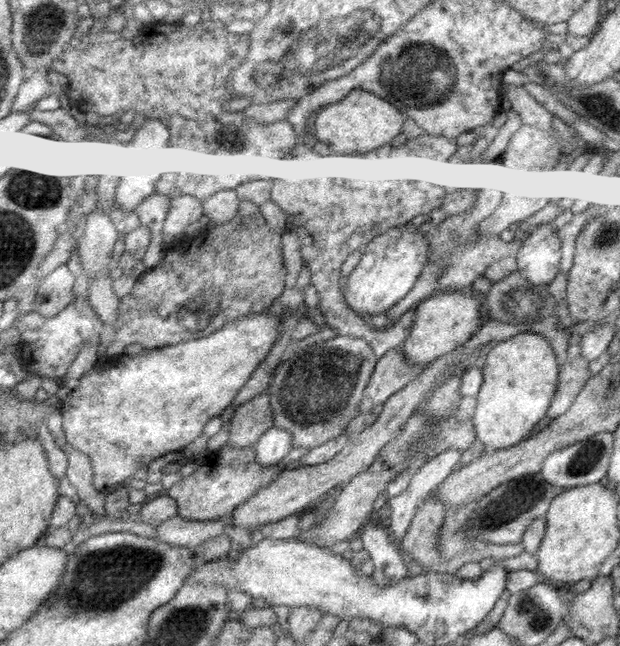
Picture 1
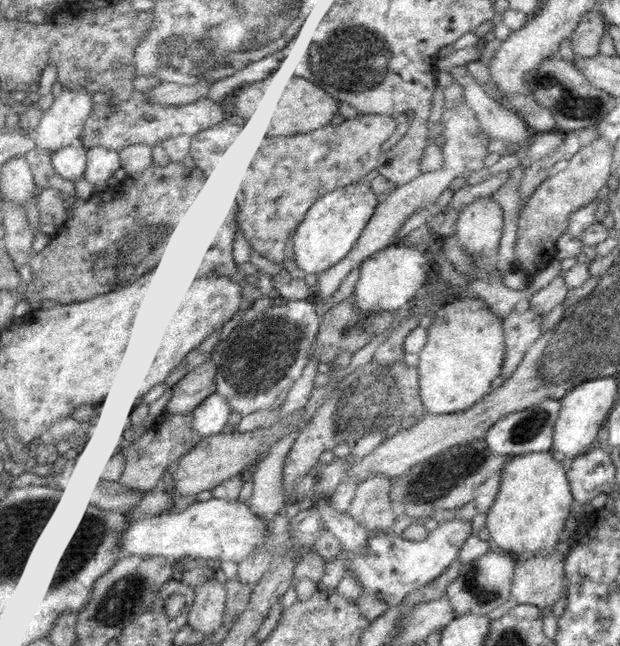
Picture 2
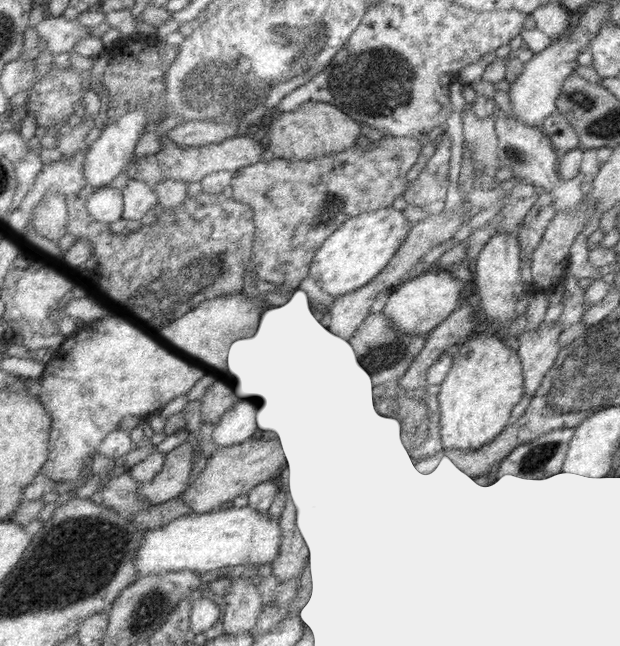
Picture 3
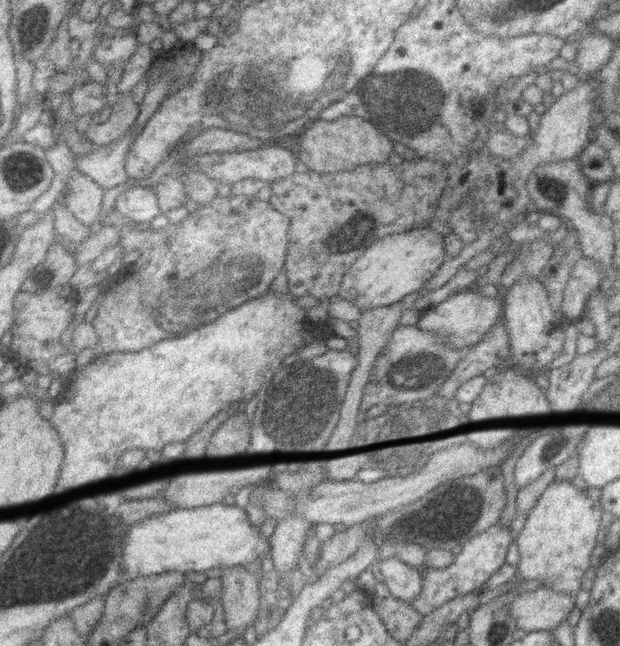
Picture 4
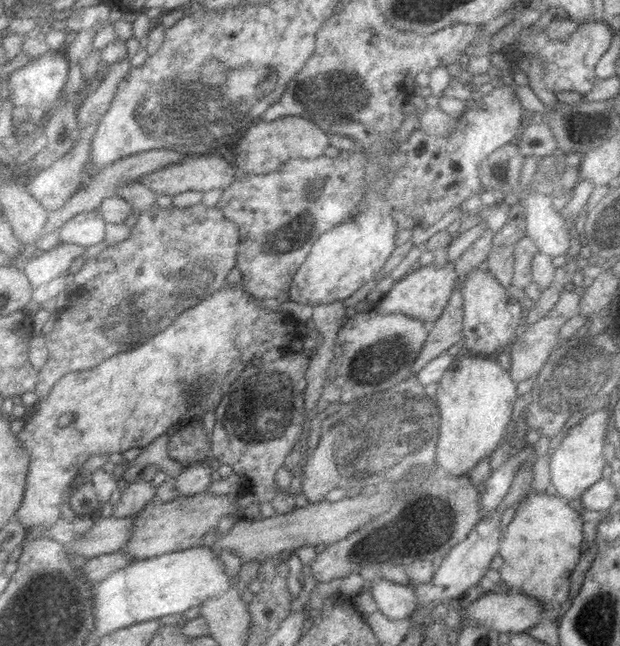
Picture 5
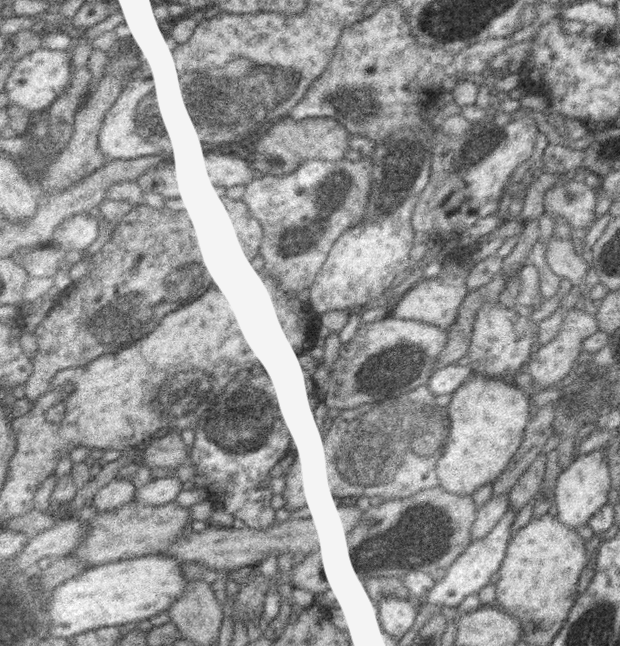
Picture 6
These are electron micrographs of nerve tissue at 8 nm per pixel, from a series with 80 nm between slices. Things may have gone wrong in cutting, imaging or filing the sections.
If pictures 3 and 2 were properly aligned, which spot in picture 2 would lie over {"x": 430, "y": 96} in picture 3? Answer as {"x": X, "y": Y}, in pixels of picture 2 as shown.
{"x": 405, "y": 74}

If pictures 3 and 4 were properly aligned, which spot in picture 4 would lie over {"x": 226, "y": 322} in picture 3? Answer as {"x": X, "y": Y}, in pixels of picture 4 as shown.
{"x": 256, "y": 333}

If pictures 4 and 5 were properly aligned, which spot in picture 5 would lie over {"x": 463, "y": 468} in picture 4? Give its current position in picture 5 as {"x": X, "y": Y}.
{"x": 436, "y": 480}

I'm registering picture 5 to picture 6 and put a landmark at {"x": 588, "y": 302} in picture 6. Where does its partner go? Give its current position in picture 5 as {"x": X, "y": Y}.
{"x": 577, "y": 279}

